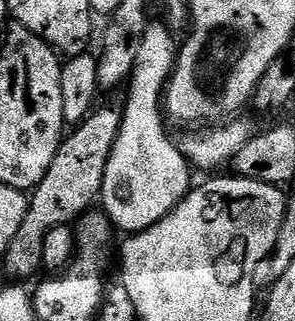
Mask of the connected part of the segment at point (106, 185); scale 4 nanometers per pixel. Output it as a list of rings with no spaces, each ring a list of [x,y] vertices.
[[[157,21],[157,24],[151,23],[148,24],[145,39],[141,39],[141,51],[137,51],[137,63],[133,67],[129,78],[129,88],[131,90],[127,93],[127,105],[122,106],[123,110],[123,122],[121,123],[121,131],[117,135],[115,140],[115,146],[111,152],[111,158],[109,159],[109,167],[105,167],[105,179],[103,180],[103,192],[101,194],[101,209],[102,212],[107,214],[107,217],[110,218],[112,226],[116,230],[122,231],[124,229],[124,234],[134,235],[141,232],[143,229],[148,229],[153,227],[153,223],[160,221],[165,215],[169,215],[173,211],[173,207],[181,198],[186,197],[188,193],[191,192],[193,188],[193,180],[191,181],[191,173],[193,174],[192,166],[189,164],[186,157],[183,156],[181,150],[179,150],[178,144],[167,134],[167,129],[163,126],[163,121],[165,122],[165,90],[167,87],[167,80],[171,78],[171,72],[175,69],[175,58],[177,56],[177,37],[176,34],[173,34],[166,28],[166,26]]]

